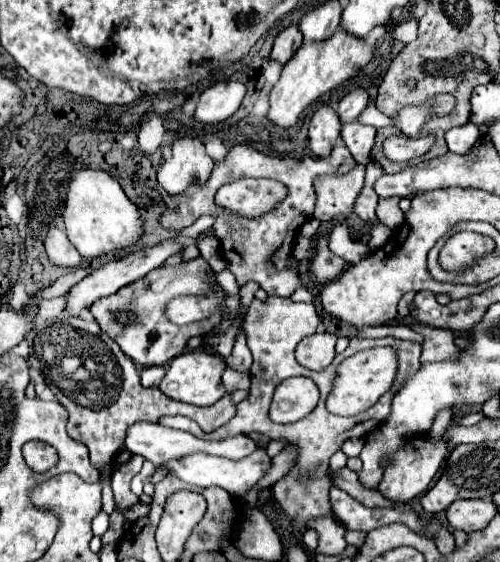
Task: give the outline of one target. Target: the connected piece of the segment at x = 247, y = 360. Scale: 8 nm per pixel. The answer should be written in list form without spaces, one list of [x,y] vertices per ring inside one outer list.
[[[242,323],[238,325],[236,343],[234,343],[231,354],[225,358],[225,363],[228,368],[242,371],[242,373],[248,373],[248,371],[250,371],[252,355],[250,355],[250,349],[248,349],[248,345],[246,345],[246,335],[244,335],[244,331],[242,331]]]

